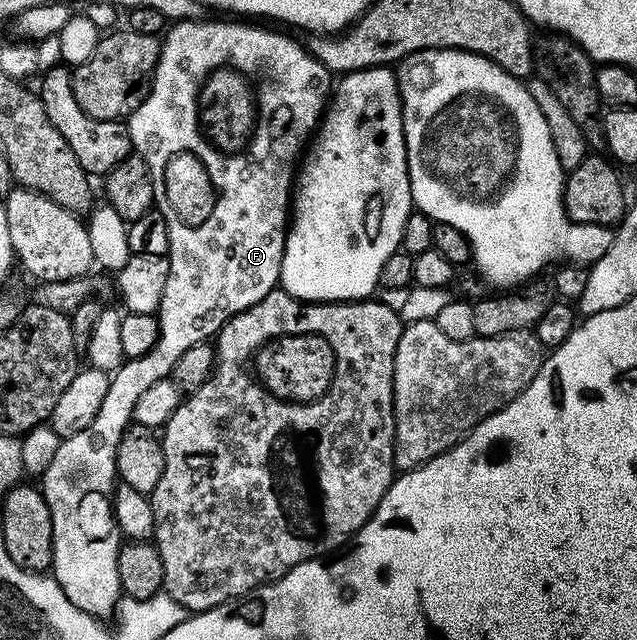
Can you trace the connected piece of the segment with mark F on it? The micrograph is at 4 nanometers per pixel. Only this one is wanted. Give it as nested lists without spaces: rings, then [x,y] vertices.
[[[231,20],[235,22],[207,21],[176,22],[162,35],[159,62],[155,66],[155,75],[151,77],[151,91],[147,93],[141,105],[125,120],[134,153],[140,154],[145,160],[145,164],[149,164],[149,172],[153,176],[155,206],[161,212],[161,216],[165,216],[165,224],[169,224],[169,248],[166,253],[169,258],[169,280],[165,280],[165,292],[161,296],[161,304],[157,311],[159,342],[153,344],[153,348],[149,348],[149,352],[145,352],[145,356],[126,359],[110,375],[105,400],[101,402],[101,408],[97,410],[97,416],[93,416],[93,424],[89,424],[89,428],[81,428],[81,432],[77,432],[77,436],[62,439],[57,448],[57,453],[53,456],[52,462],[49,463],[49,468],[45,468],[45,472],[41,475],[41,489],[45,500],[49,504],[49,512],[53,520],[53,560],[51,561],[53,577],[65,592],[65,596],[69,596],[73,605],[81,612],[90,614],[96,620],[107,620],[103,618],[109,617],[110,614],[112,617],[116,613],[121,597],[119,577],[117,576],[117,556],[119,555],[121,538],[118,533],[113,532],[113,495],[117,485],[115,472],[117,444],[121,444],[121,436],[126,432],[127,427],[132,425],[137,400],[151,385],[157,384],[157,380],[168,377],[178,360],[185,352],[188,352],[189,348],[214,339],[218,335],[219,329],[230,318],[239,314],[245,308],[257,304],[257,300],[261,300],[270,290],[276,289],[280,285],[279,273],[281,272],[283,249],[287,243],[289,207],[293,202],[293,179],[297,174],[297,163],[300,161],[309,139],[316,133],[317,127],[320,125],[325,107],[329,102],[329,95],[333,90],[332,75],[308,52],[302,41],[294,42],[289,35],[278,34],[275,30],[266,30],[263,26],[246,26],[243,23],[246,21],[243,20]]]

